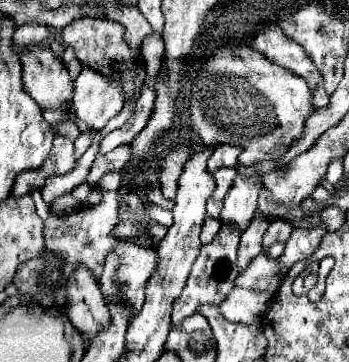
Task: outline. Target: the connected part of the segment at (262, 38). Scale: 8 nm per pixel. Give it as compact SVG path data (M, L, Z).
M269 26L265 32L261 32L253 40L253 48L259 50L261 54L265 54L271 62L285 66L289 72L305 78L309 88L315 92L313 104L317 108L329 106L329 94L323 88L323 80L321 80L319 70L307 58L305 48L299 46L297 42L293 42L291 38L287 38L279 26Z

